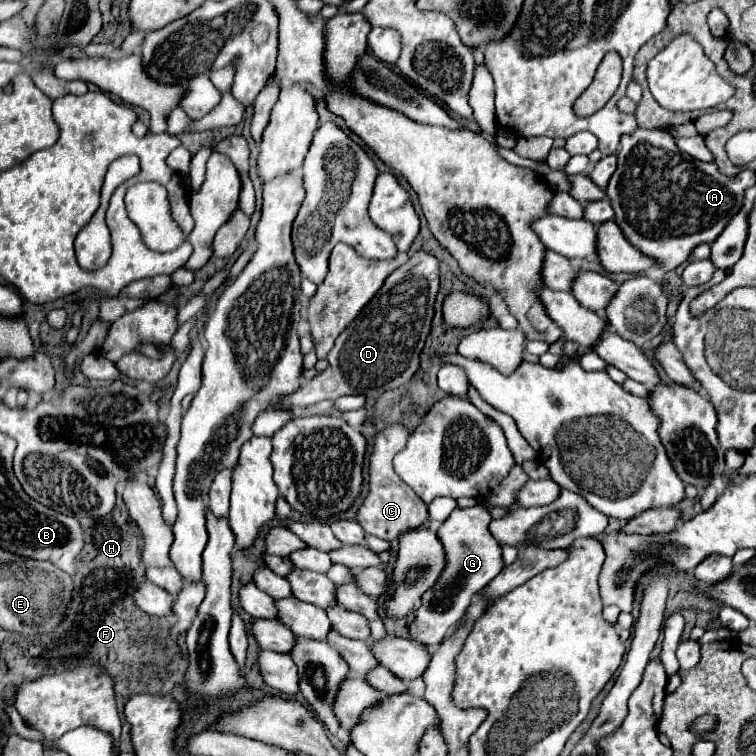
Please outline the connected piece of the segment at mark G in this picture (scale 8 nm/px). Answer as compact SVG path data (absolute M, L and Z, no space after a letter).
M475 505L469 509L455 507L447 521L439 527L437 535L445 547L447 565L439 581L423 595L421 607L415 611L417 617L409 627L413 641L429 647L439 645L441 639L445 639L445 635L451 631L451 627L465 615L467 607L473 601L473 595L481 591L495 575L501 573L501 547L487 529L491 519L493 517L485 505Z

